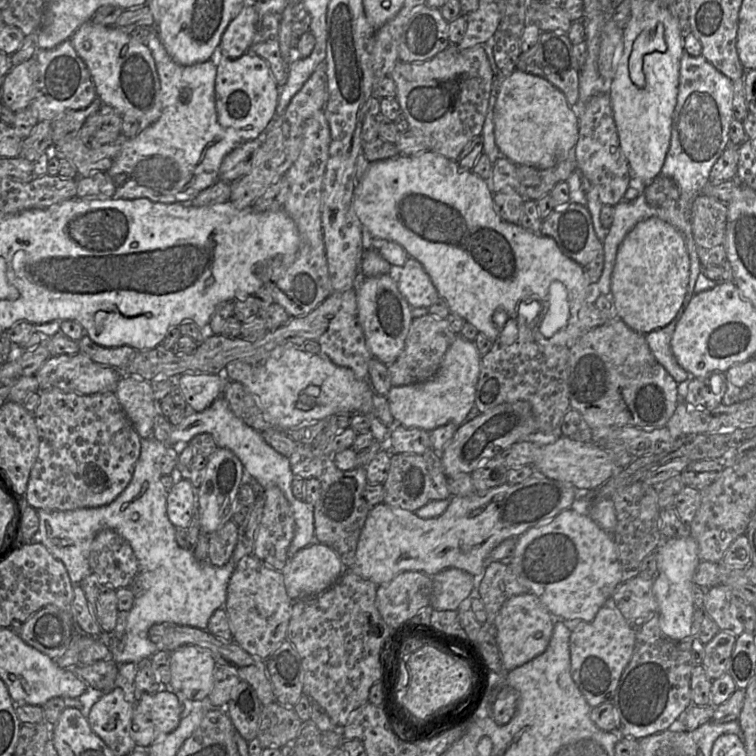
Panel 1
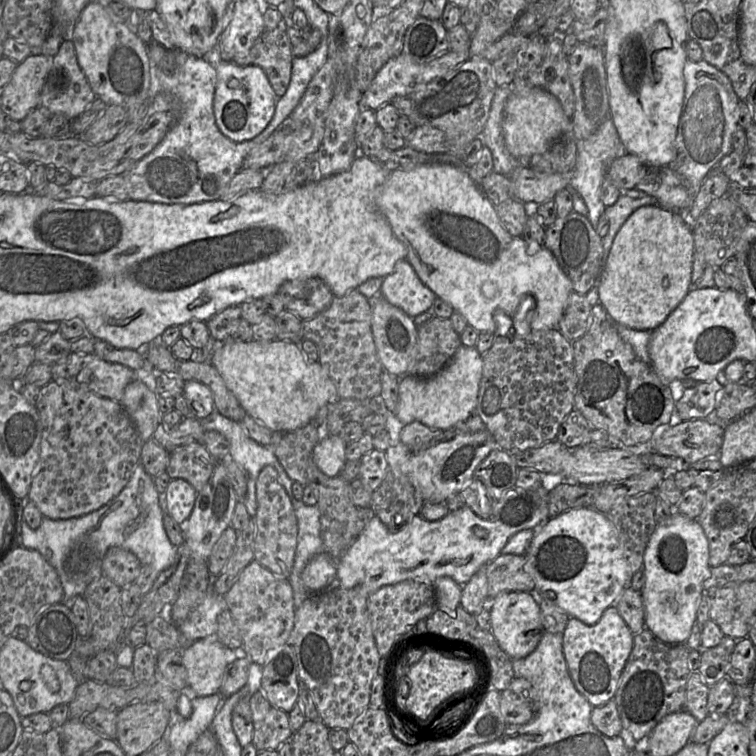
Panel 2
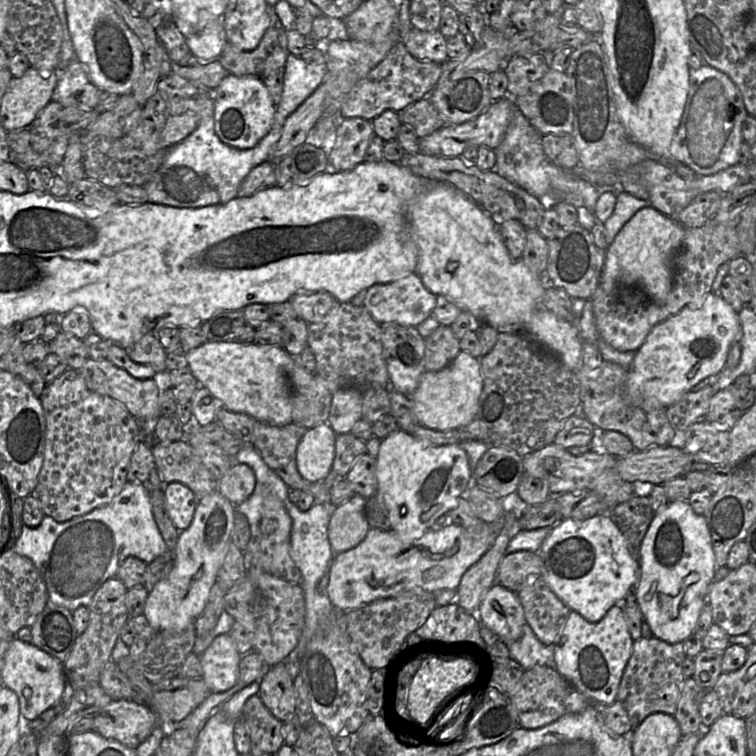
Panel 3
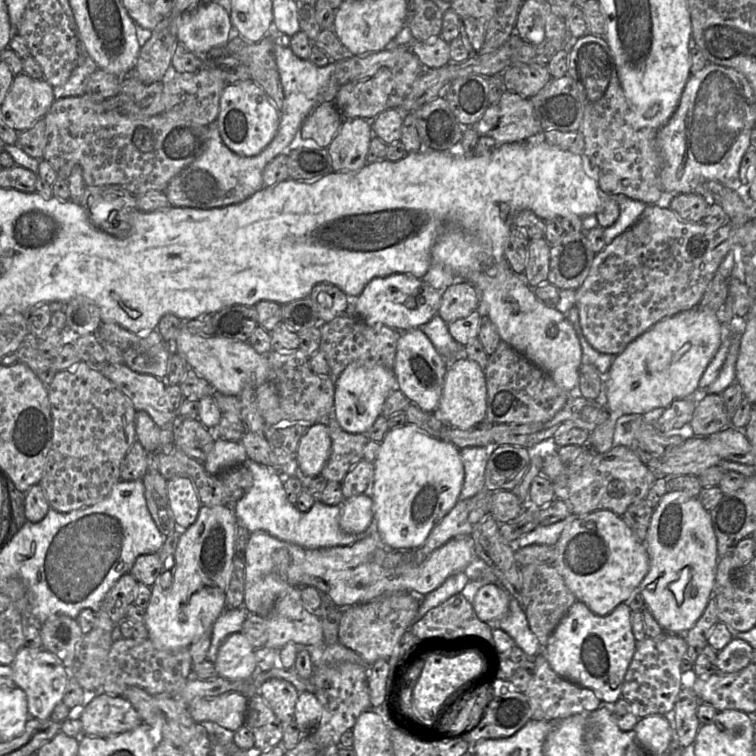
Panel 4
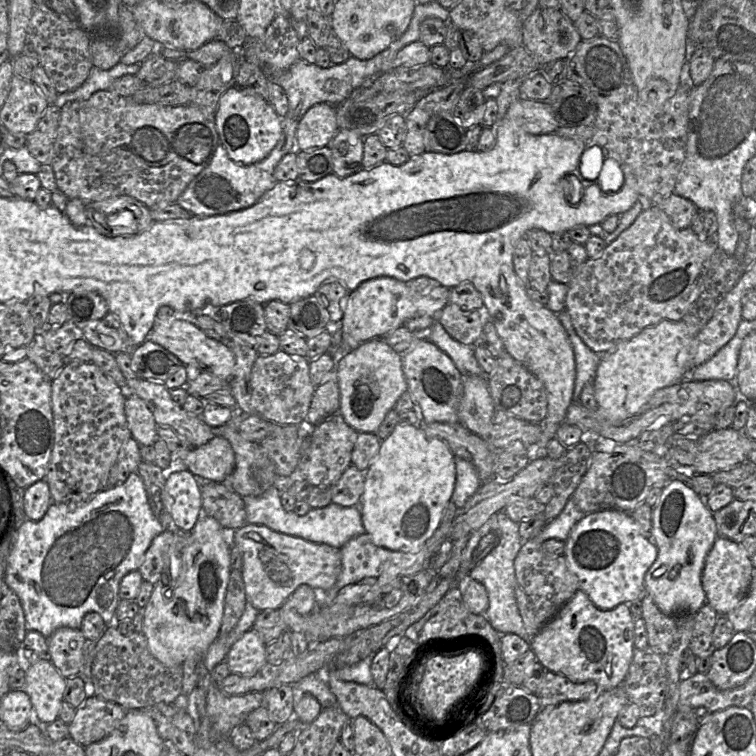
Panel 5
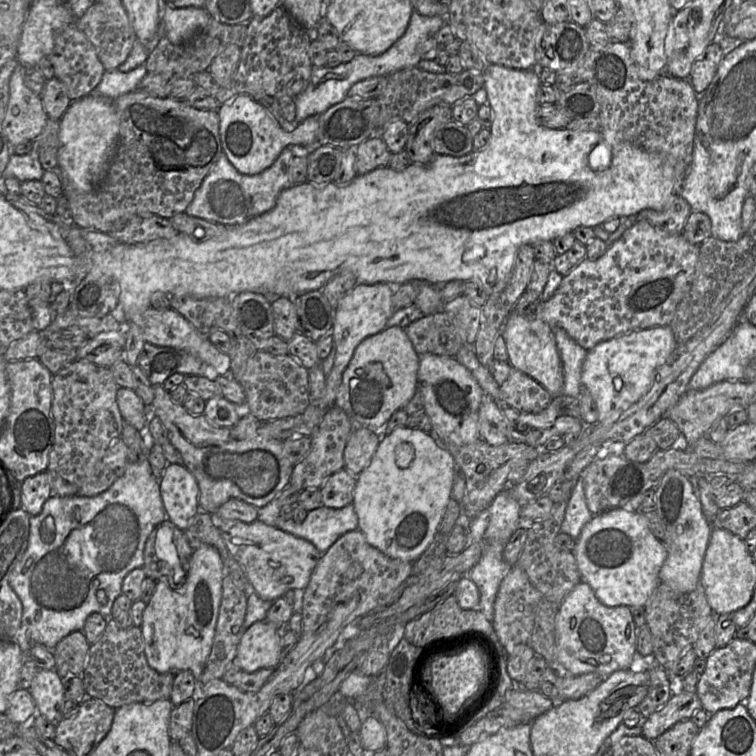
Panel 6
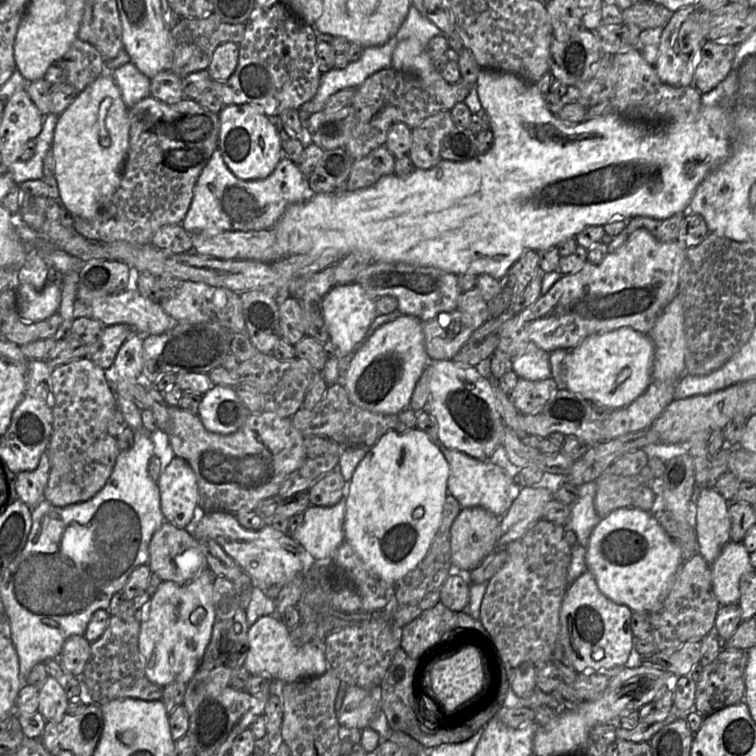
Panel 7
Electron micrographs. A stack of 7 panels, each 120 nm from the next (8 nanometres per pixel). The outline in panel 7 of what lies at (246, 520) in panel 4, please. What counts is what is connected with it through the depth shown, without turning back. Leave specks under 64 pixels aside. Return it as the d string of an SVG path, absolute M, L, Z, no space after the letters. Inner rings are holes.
M346 481L341 500L333 506L310 505L302 524L291 534L315 560L331 557L344 539L343 522L349 483Z

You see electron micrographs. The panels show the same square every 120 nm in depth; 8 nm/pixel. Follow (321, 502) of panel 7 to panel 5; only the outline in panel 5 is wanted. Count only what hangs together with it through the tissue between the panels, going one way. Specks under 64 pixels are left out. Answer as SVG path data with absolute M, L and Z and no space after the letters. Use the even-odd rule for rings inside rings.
M350 465L332 485L332 503L349 507L359 503L364 490L365 471Z

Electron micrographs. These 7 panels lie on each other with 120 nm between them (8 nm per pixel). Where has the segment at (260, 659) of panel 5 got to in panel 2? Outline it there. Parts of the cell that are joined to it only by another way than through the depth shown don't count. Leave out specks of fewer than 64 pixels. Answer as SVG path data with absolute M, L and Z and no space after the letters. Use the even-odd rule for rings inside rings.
M216 634L196 640L184 649L183 663L187 670L188 687L195 696L209 696L219 692L231 658L236 655L218 639Z

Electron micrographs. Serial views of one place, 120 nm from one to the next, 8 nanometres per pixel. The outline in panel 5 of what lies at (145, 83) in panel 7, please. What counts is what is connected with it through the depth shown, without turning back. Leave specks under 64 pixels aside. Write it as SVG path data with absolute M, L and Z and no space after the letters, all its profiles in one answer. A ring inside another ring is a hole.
M119 62L110 69L93 67L85 82L70 92L58 95L55 106L62 108L66 103L89 99L95 92L108 90L112 83L124 75L136 75L140 64L123 64Z

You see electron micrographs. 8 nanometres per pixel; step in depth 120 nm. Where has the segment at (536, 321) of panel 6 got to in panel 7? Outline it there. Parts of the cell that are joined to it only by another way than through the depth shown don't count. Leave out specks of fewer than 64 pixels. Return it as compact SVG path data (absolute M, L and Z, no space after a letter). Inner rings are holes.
M528 343L524 352L512 359L512 371L519 378L530 381L551 378L549 353Z

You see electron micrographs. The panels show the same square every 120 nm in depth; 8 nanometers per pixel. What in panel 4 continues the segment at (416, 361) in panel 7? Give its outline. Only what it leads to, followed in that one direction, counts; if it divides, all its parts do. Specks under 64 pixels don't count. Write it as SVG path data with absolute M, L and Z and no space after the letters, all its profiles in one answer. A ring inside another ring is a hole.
M372 361L350 363L335 379L333 418L343 430L352 434L366 434L378 416L388 395L397 387L393 370Z

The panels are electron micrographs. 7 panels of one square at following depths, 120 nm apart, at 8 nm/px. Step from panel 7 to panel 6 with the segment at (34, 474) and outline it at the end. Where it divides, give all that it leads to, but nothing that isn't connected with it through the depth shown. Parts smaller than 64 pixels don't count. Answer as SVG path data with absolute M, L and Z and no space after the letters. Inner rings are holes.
M48 470L21 482L21 508L30 516L38 515L51 495L51 477Z

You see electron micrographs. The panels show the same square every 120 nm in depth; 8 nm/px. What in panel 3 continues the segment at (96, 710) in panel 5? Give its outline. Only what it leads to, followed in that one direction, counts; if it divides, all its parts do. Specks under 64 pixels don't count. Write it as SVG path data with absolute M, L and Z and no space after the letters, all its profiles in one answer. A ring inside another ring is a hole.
M113 699L94 717L95 732L134 750L158 725L150 707L127 699Z

